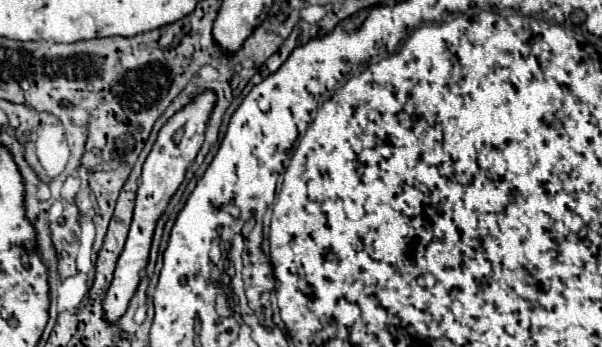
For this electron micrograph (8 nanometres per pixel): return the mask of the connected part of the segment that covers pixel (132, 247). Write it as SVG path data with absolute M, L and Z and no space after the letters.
M205 92L205 94L199 94L195 98L195 102L187 104L181 112L177 112L161 128L157 142L153 144L153 150L149 152L149 156L143 164L143 174L141 174L141 182L139 182L139 190L137 190L137 198L135 198L135 212L133 212L129 236L127 236L125 248L117 260L113 282L103 298L103 320L105 322L117 322L125 314L129 300L133 298L133 294L139 286L139 272L147 266L155 224L157 224L159 216L163 214L163 210L167 208L171 196L177 192L179 184L185 178L187 166L195 160L195 156L203 144L203 132L205 132L213 104L215 104L213 92Z

